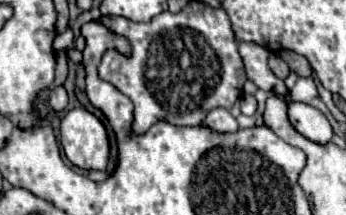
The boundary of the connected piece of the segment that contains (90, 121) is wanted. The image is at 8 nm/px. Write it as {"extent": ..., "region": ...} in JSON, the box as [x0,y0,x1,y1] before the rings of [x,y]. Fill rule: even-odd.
{"extent":[60,108,108,170],"region":[[[84,108],[70,110],[60,122],[60,144],[66,158],[82,170],[106,170],[108,134],[104,124]]]}

